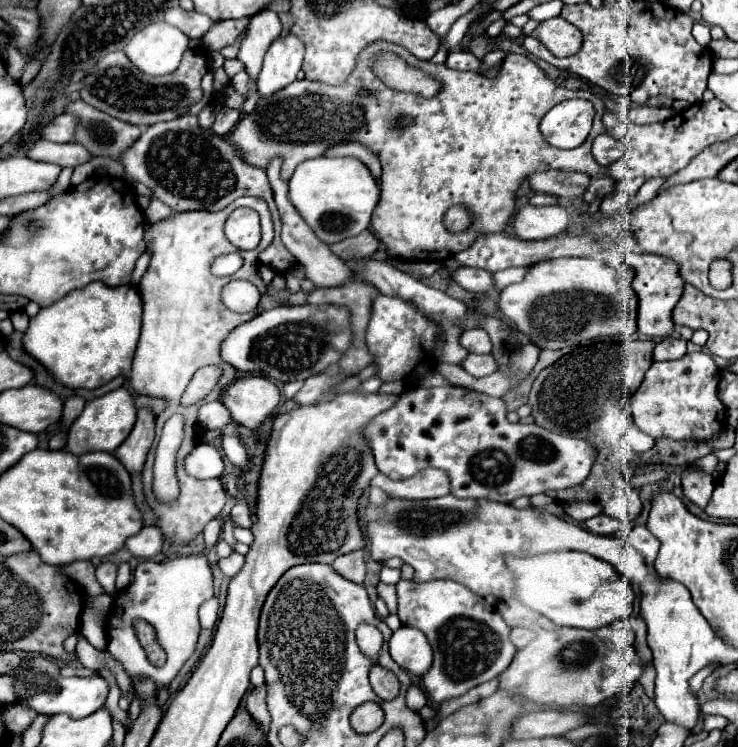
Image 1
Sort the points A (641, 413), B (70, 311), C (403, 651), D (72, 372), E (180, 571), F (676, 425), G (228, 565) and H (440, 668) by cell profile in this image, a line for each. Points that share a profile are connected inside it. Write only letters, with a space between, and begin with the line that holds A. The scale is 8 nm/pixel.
A F
B D
C
E
G
H

